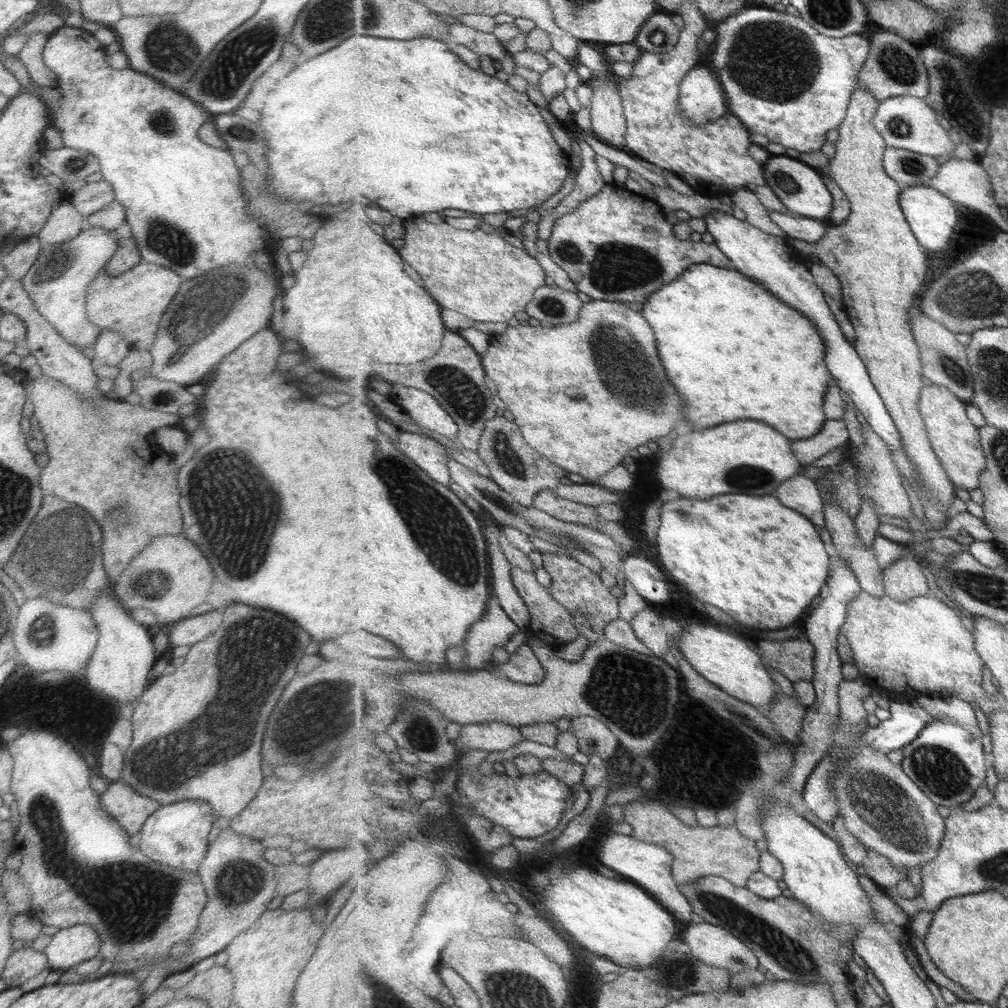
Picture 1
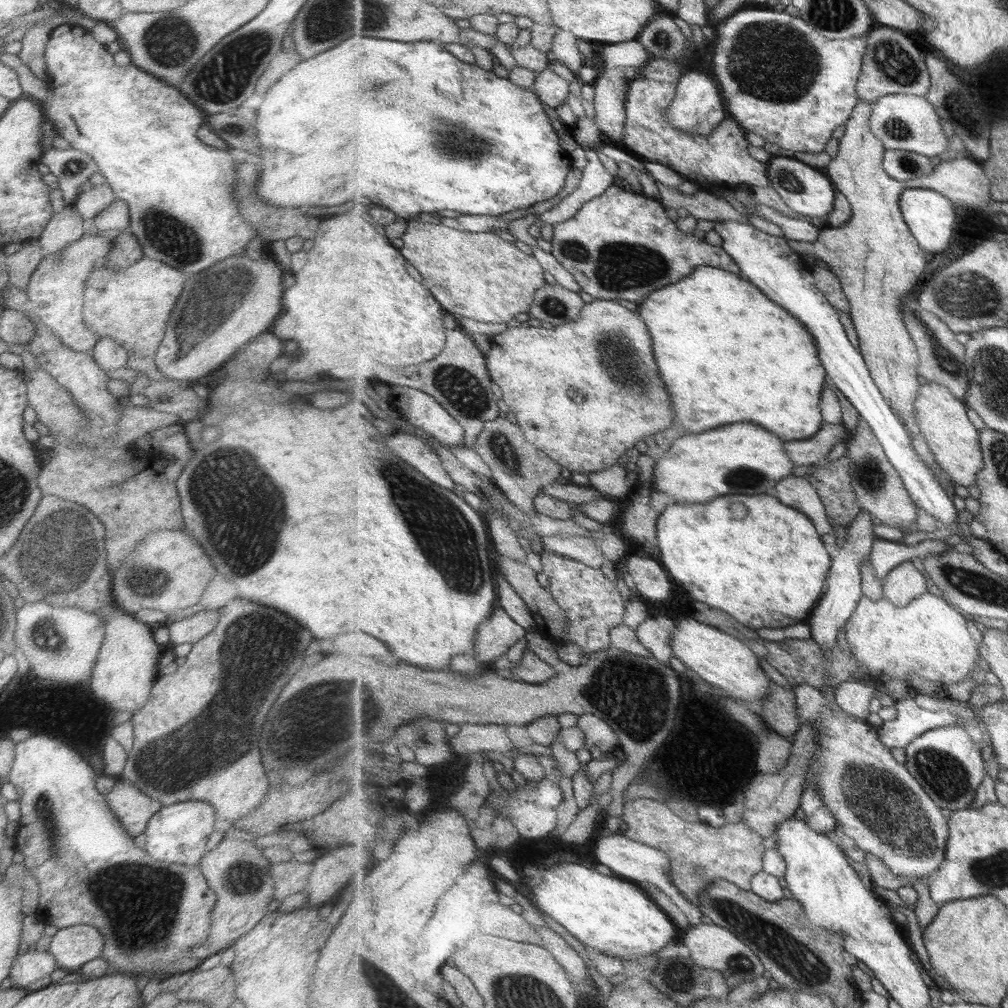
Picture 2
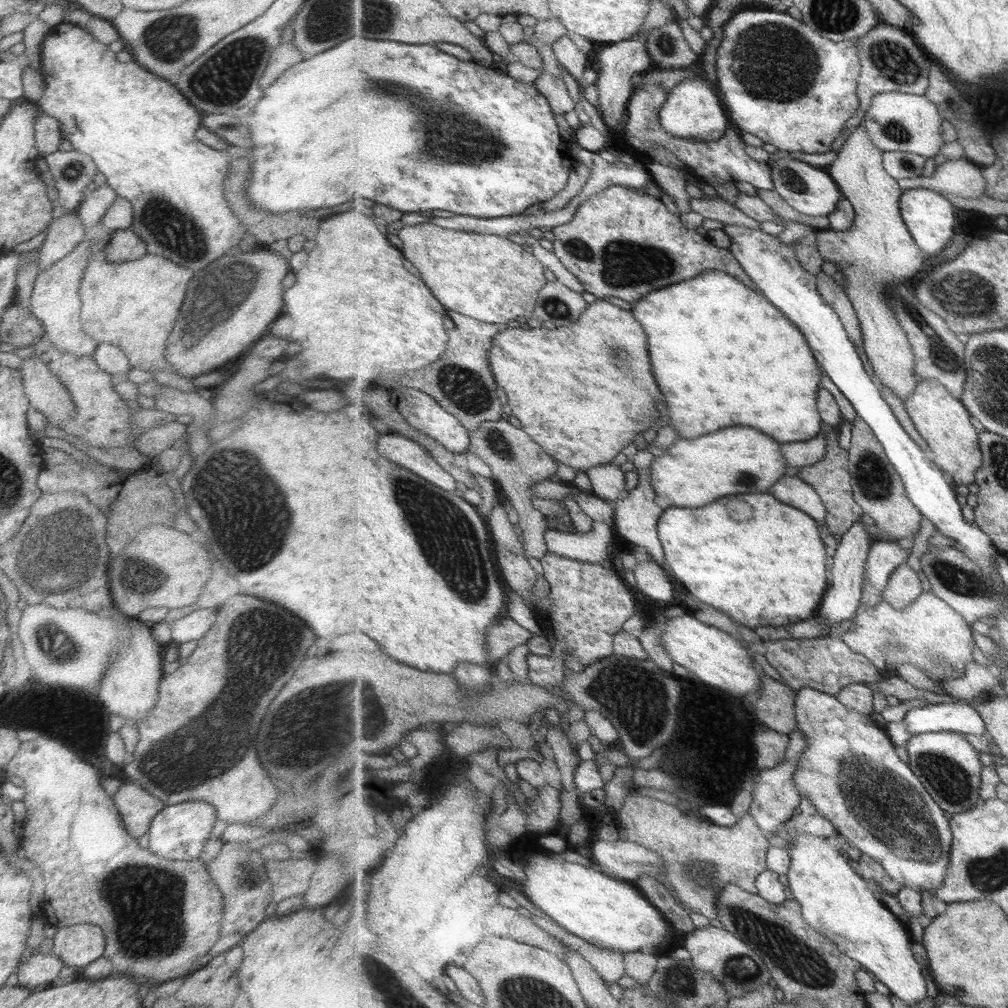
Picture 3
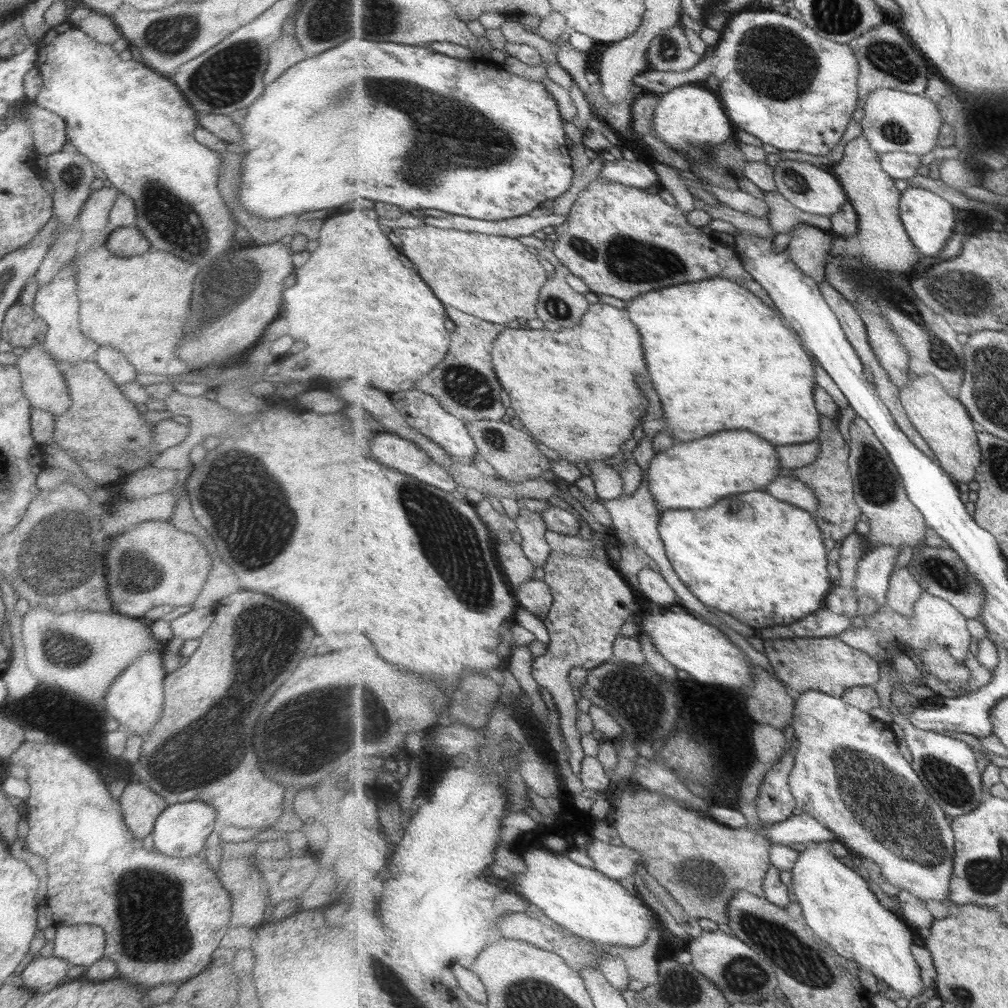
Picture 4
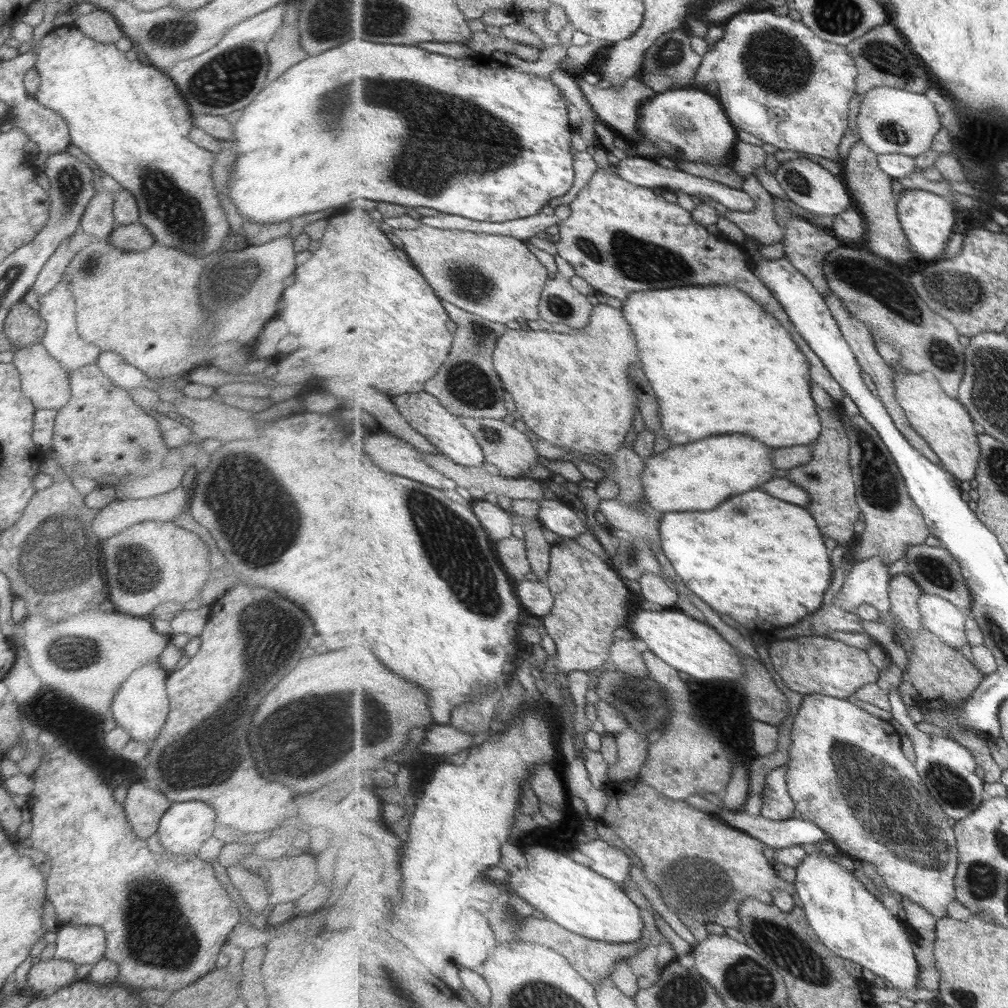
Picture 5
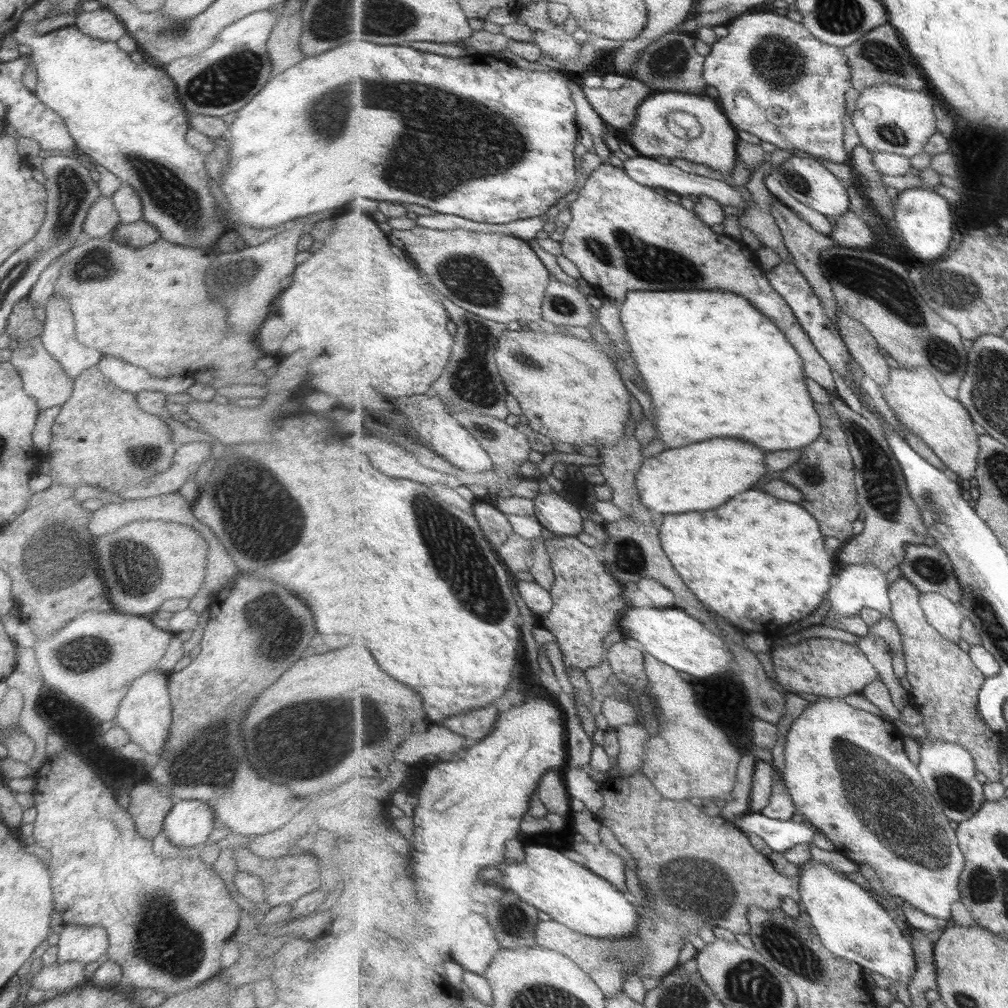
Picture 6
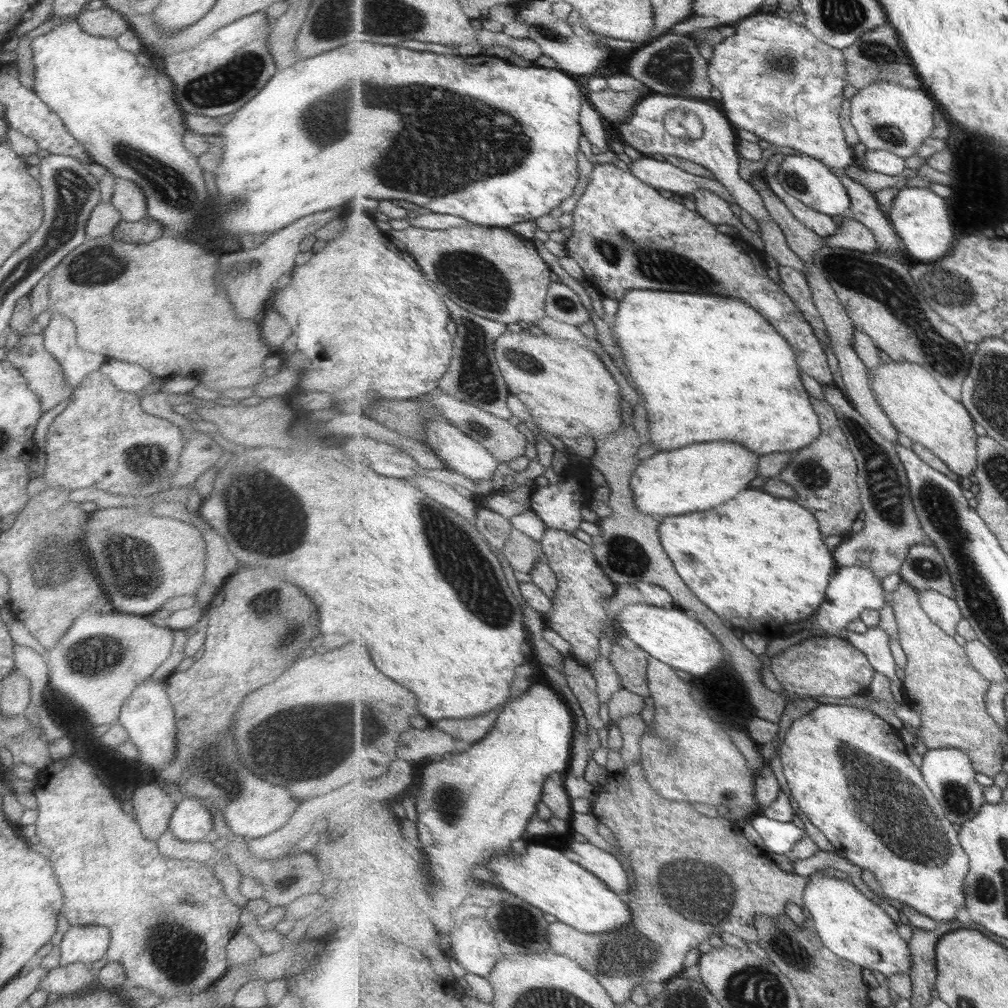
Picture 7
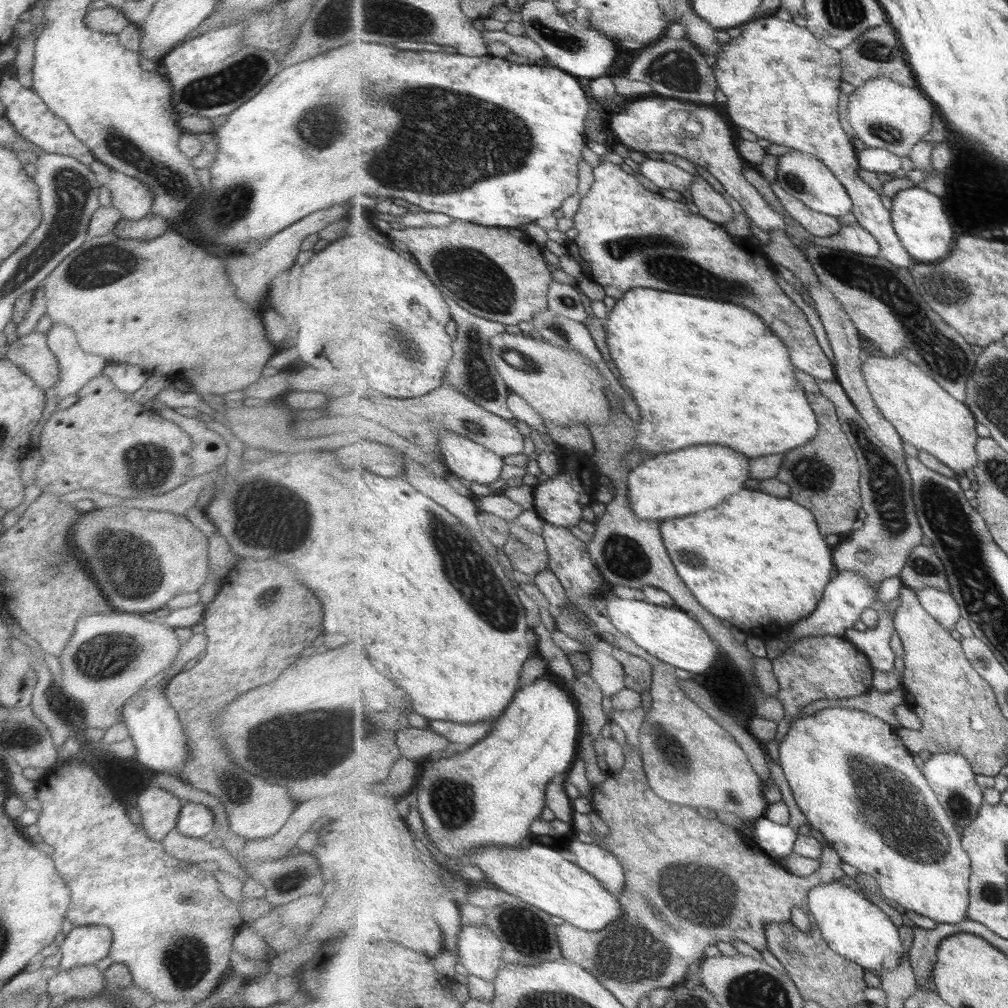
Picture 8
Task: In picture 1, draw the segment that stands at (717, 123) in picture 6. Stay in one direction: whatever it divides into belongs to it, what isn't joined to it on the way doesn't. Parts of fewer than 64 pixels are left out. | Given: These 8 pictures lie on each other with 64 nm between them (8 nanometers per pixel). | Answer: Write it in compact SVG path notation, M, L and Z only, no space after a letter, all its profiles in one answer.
M696 66L687 74L681 85L680 100L681 112L697 126L729 112L724 84L705 66Z

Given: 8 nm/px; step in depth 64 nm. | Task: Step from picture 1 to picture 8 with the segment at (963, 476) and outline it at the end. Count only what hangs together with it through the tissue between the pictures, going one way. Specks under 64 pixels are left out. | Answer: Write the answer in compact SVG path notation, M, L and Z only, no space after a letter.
M881 353L866 355L862 373L873 401L879 406L879 411L886 417L886 422L895 426L902 439L912 444L917 450L934 454L941 462L952 468L958 476L965 474L966 470L974 470L978 463L976 446L980 437L977 435L978 421L976 416L973 415L966 403L955 399L931 375L925 374L923 369L916 363L910 362L902 354L893 356L885 356Z

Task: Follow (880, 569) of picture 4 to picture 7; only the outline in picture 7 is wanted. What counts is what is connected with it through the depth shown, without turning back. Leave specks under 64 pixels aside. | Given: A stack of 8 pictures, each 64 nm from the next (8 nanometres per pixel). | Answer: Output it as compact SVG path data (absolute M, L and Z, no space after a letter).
M859 566L840 567L830 581L828 596L813 617L803 628L805 630L821 630L823 633L839 633L847 629L847 624L862 618L863 610L881 610L887 602L892 602L892 595L885 590L883 578L875 576L873 570Z

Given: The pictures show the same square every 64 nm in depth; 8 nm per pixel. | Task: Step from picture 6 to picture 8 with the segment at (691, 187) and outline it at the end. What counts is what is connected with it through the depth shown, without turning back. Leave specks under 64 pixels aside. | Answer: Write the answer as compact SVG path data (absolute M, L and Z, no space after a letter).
M648 158L639 165L639 173L653 182L659 189L673 189L679 192L691 190L691 185L697 177L685 172L675 164L667 164L662 160Z

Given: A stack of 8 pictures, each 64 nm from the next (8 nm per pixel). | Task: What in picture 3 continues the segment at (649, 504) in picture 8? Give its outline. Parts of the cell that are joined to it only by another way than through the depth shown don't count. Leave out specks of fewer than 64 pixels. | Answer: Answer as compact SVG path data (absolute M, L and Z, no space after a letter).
M747 426L717 430L715 433L707 434L703 438L695 438L695 440L691 440L691 438L689 440L679 438L678 440L679 442L665 454L656 457L652 466L653 490L659 497L666 497L672 506L697 508L715 502L719 496L771 492L773 486L781 480L781 477L785 476L785 470L789 466L783 450L781 450L781 442L777 442L771 436L761 434L755 428L747 428Z

